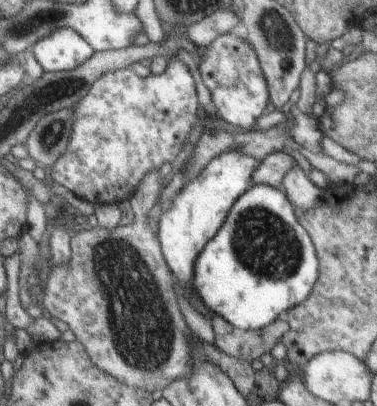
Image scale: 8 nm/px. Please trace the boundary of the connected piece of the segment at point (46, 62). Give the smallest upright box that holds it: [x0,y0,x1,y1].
[32,27,95,72]

